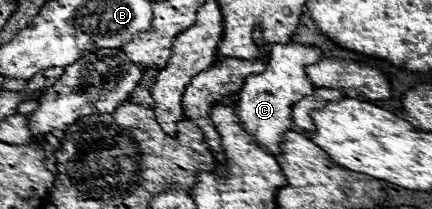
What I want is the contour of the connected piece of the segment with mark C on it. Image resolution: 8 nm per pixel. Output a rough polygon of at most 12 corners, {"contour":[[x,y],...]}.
{"contour":[[275,43],[237,95],[241,125],[279,153],[291,107],[315,91],[317,45]]}

